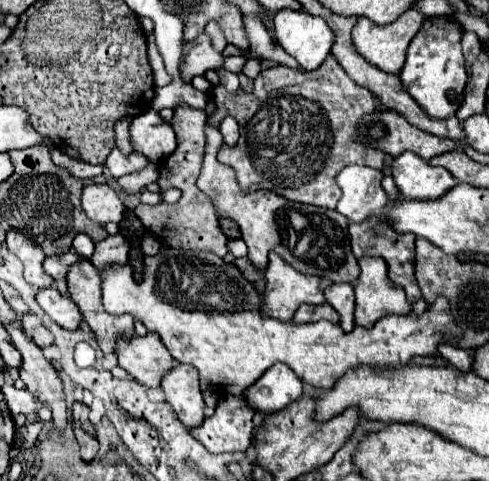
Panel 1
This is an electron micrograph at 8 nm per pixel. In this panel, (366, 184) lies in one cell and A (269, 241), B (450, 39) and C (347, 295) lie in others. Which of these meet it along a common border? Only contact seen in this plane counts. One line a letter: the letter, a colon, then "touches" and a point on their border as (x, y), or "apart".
A: touches (342, 214)
B: apart
C: apart

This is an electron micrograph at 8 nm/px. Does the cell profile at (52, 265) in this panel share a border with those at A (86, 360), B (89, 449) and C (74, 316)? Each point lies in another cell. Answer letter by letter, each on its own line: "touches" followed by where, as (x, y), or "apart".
A: apart
B: apart
C: touches (59, 291)

